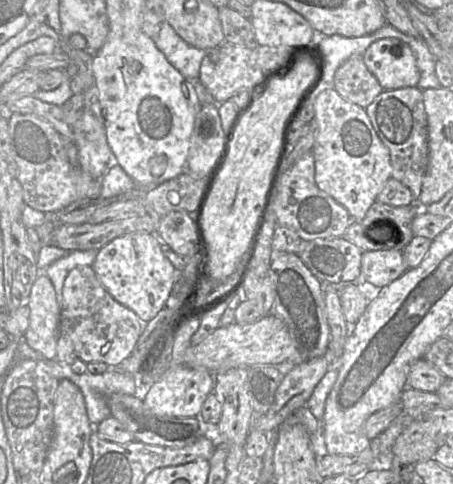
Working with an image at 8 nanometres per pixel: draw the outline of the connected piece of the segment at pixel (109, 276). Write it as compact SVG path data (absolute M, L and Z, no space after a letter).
M133 232L114 238L98 250L91 265L108 293L147 323L165 306L178 272L163 254L156 234Z

